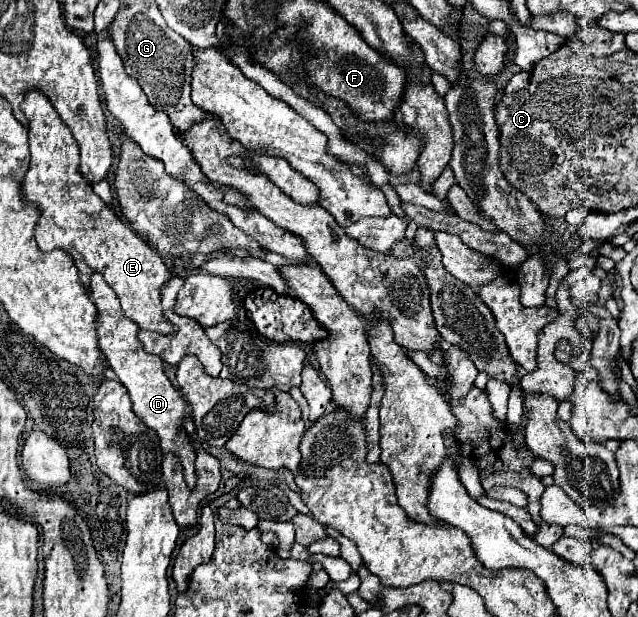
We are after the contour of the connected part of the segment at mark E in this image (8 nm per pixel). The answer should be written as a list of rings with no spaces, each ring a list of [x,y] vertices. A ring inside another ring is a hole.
[[[33,90],[21,102],[21,110],[29,118],[31,144],[31,166],[21,182],[21,190],[25,200],[37,204],[41,210],[41,218],[35,228],[39,250],[51,252],[59,248],[69,252],[85,290],[89,290],[91,274],[99,272],[119,296],[127,318],[137,322],[143,330],[173,334],[175,328],[161,308],[161,286],[165,286],[171,278],[161,256],[145,240],[141,240],[137,232],[123,224],[79,174],[77,142],[49,104],[49,98],[45,98],[43,92]]]

